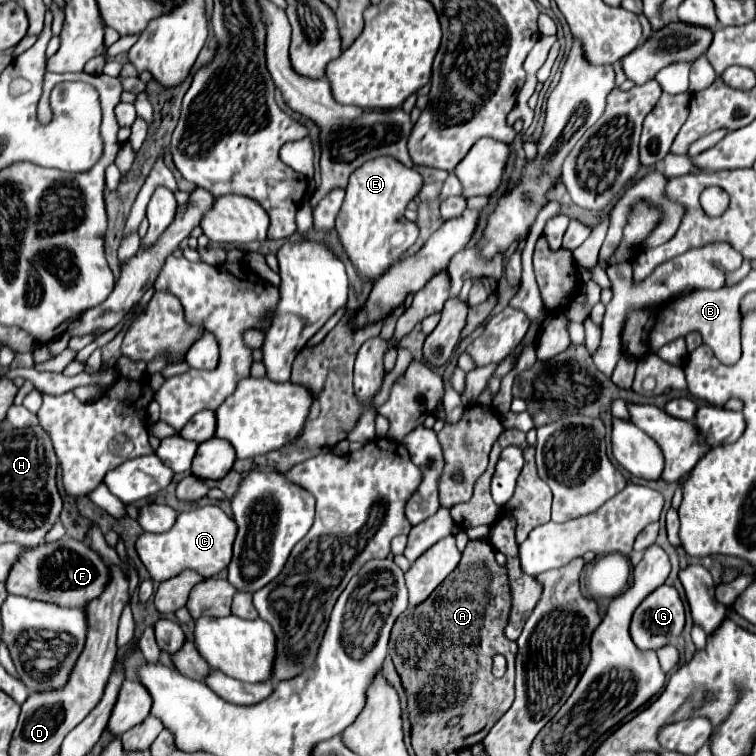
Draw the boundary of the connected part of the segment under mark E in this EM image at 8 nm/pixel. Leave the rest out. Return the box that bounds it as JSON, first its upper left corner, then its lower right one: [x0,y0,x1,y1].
[336,157,422,279]

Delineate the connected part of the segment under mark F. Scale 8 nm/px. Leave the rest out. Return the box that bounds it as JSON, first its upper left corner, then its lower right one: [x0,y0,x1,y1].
[6,539,112,607]

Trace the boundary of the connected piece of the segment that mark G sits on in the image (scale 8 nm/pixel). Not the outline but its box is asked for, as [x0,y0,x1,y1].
[630,585,684,651]

